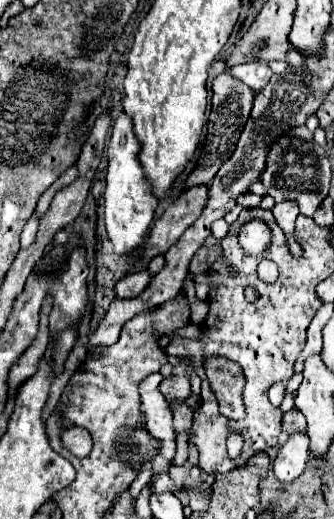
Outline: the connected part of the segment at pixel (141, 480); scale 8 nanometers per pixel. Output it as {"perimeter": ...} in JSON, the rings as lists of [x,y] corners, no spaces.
{"perimeter":[[[146,462],[146,464],[142,464],[142,470],[138,472],[138,476],[136,476],[136,480],[130,484],[130,492],[132,492],[132,498],[138,498],[138,494],[140,494],[140,490],[150,482],[150,478],[152,478],[152,462]]]}

